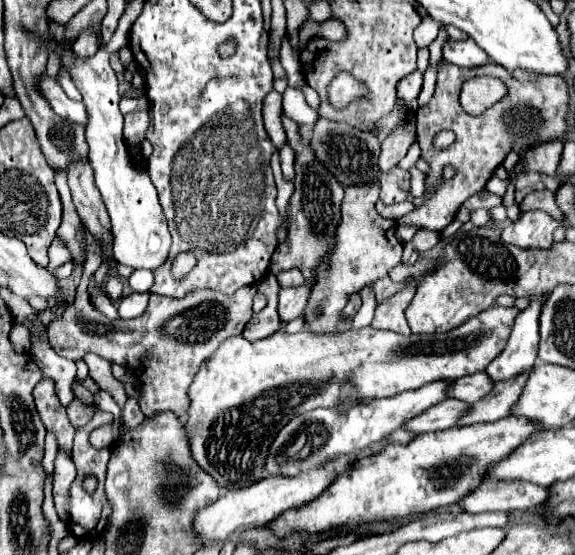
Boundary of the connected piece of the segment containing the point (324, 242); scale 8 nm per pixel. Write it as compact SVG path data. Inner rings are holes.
M283 116L283 128L285 128L289 144L293 146L297 154L297 162L295 162L297 178L295 178L295 194L287 210L289 212L289 238L277 246L271 258L269 272L279 274L289 268L299 268L307 284L311 284L311 276L315 276L315 268L319 268L319 260L323 260L323 256L331 252L331 244L335 244L335 228L339 226L339 206L343 200L343 186L335 180L335 176L331 176L323 168L323 164L315 160L313 150L301 142L297 122Z

